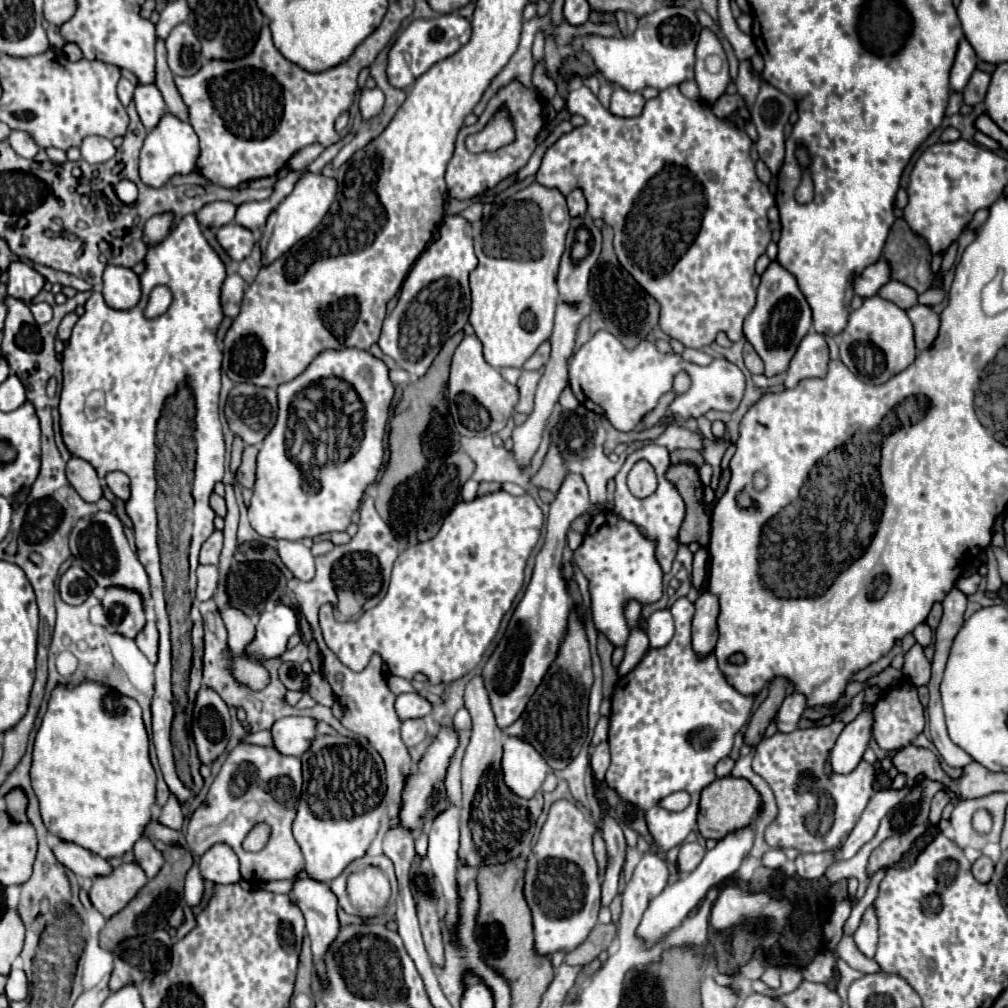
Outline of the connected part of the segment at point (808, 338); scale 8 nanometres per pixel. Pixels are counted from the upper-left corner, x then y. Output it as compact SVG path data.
M810 330L802 338L802 342L786 370L784 386L794 388L804 378L822 378L826 374L828 360L830 358L828 358L828 346L826 346L824 336L818 334L816 330Z

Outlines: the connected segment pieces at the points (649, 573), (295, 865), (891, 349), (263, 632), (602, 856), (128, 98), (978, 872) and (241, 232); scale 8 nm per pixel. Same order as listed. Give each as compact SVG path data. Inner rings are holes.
M604 512L592 520L588 532L584 534L584 542L574 552L574 560L590 582L592 618L596 628L606 634L614 646L624 646L628 638L624 604L632 598L640 604L650 604L662 596L664 574L656 562L654 544L650 544L650 540L646 540L634 524Z
M238 744L224 760L218 776L214 778L204 808L198 808L186 830L186 844L202 856L210 846L226 842L240 858L240 874L248 882L290 880L298 868L304 868L304 856L292 836L292 822L296 816L302 788L302 764L298 758L282 756L274 748ZM258 824L270 826L268 844L260 852L246 852L242 840Z
M880 296L866 298L864 304L854 310L840 336L840 360L854 372L862 382L884 384L892 376L906 370L916 358L914 330L910 318L902 308L882 300Z
M278 604L272 612L264 612L256 624L256 638L246 652L260 658L278 658L286 650L286 642L298 632L296 612Z
M596 830L594 836L592 836L592 840L594 840L594 856L596 856L598 864L600 864L600 874L602 874L602 872L604 872L604 866L606 866L606 848L604 848L602 832Z
M120 78L118 82L118 98L124 106L128 106L132 102L132 94L134 94L134 84L128 82L126 78Z
M980 856L974 864L972 864L972 874L978 882L990 882L994 872L994 862L988 856Z
M230 222L230 224L222 226L216 232L216 236L218 236L218 242L222 244L222 248L228 252L228 256L232 260L238 260L238 262L244 260L246 256L250 256L252 248L254 248L254 242L256 242L254 234L248 228L236 224L236 222Z

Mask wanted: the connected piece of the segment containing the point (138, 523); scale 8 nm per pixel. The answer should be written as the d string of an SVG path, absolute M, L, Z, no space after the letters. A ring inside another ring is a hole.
M194 214L184 216L178 226L166 236L158 246L152 246L144 258L146 270L140 276L142 296L140 302L130 310L112 310L106 306L102 292L92 292L88 298L86 314L76 322L68 348L62 352L62 394L60 394L60 428L66 448L72 456L88 460L100 476L120 470L128 474L132 482L132 496L126 502L126 512L134 522L134 536L138 558L150 576L150 598L156 610L156 626L160 632L160 648L156 662L156 692L152 698L152 730L158 762L164 780L172 794L178 796L182 804L192 800L192 796L202 788L202 776L198 772L200 760L196 746L190 740L192 752L192 778L194 786L184 786L178 778L174 756L172 756L172 720L174 720L174 696L172 696L172 656L170 656L170 626L164 602L160 553L158 546L158 521L156 512L156 426L160 418L166 396L174 392L174 384L190 372L194 388L198 388L198 428L194 438L198 440L198 460L194 468L194 500L198 502L198 512L194 512L194 540L190 546L190 596L192 596L192 646L194 658L190 668L188 696L194 700L198 688L202 686L202 652L204 652L204 628L202 616L198 612L198 600L194 598L196 588L196 566L198 552L204 540L214 532L214 510L208 498L214 484L224 478L225 440L218 420L218 394L220 394L220 364L222 352L216 344L216 330L224 318L220 310L220 288L226 280L226 266L218 252L204 238L198 218ZM164 284L172 292L172 304L162 316L148 320L144 318L144 308L148 294L154 286ZM92 394L100 394L102 404L90 402Z

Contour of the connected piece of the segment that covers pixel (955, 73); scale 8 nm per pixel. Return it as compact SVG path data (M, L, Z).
M962 38L958 52L956 52L952 72L950 72L950 88L954 92L960 92L968 84L972 72L976 70L976 62L978 62L978 56L976 56L974 48L970 46L970 42L966 38Z

